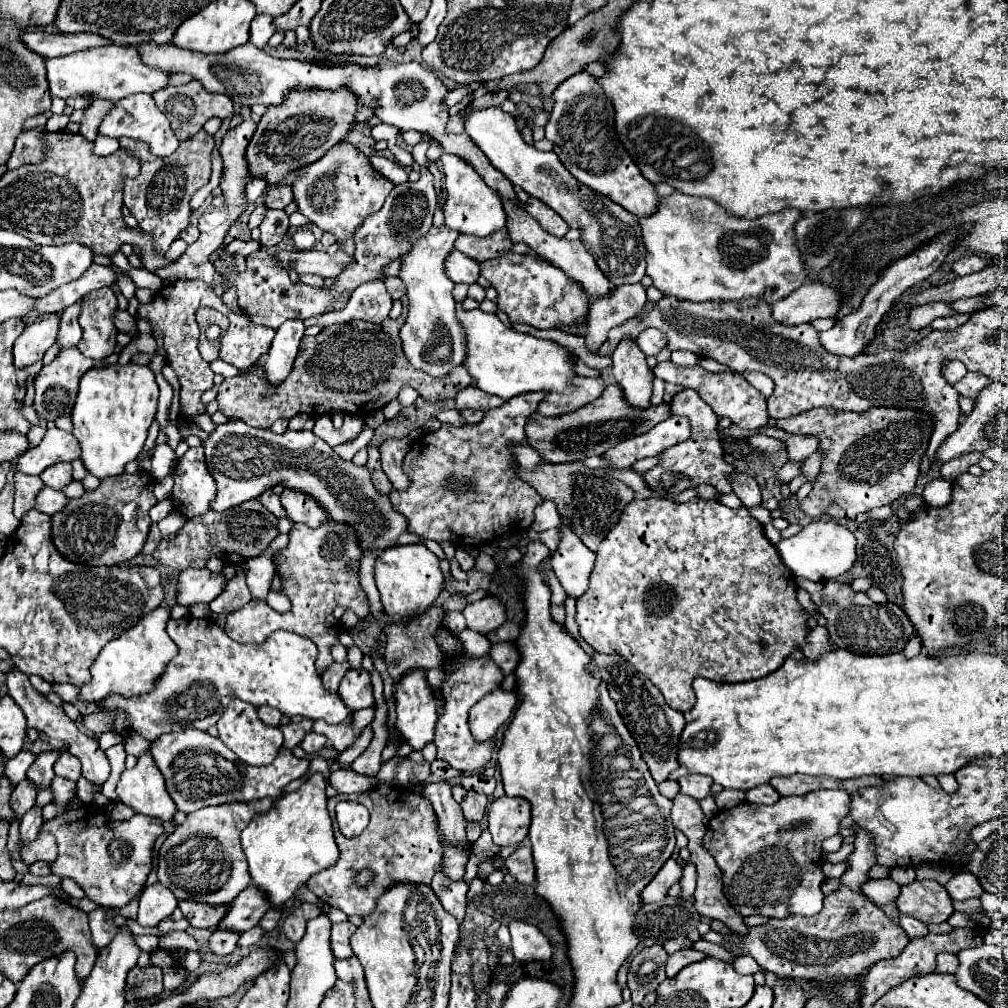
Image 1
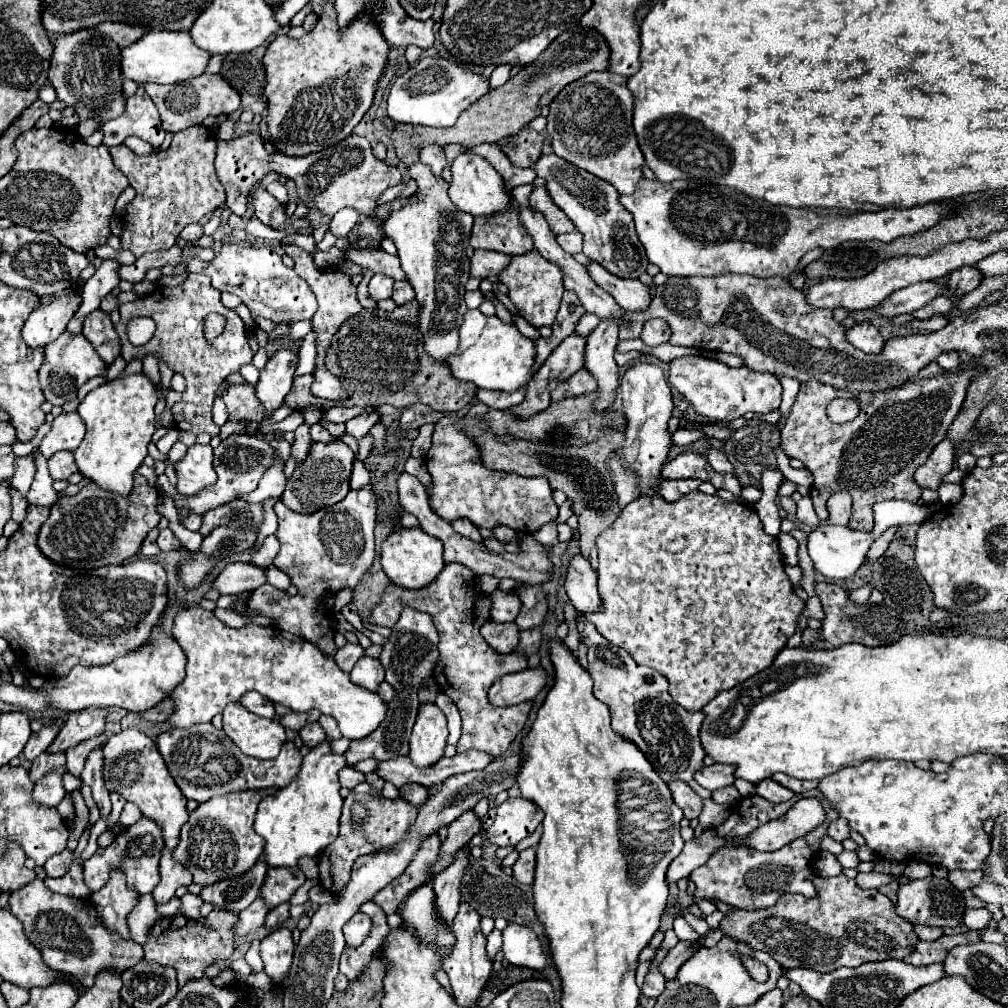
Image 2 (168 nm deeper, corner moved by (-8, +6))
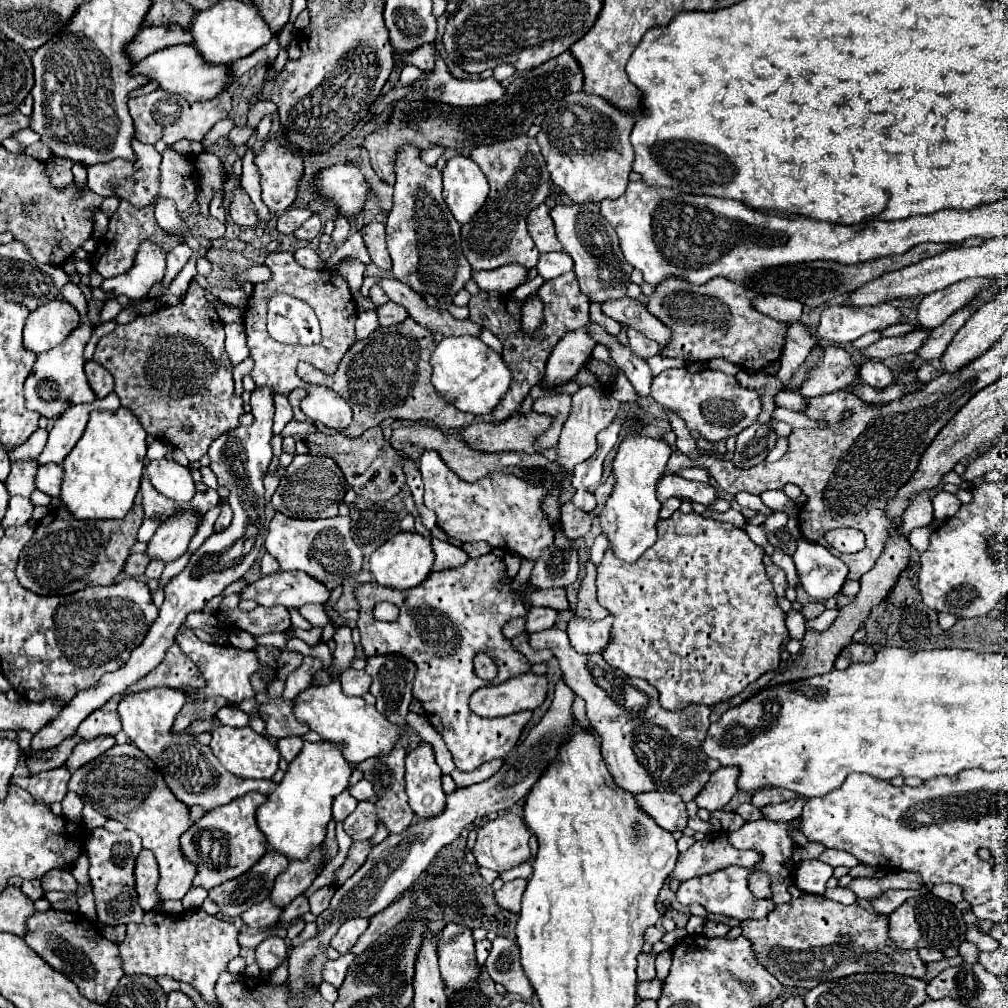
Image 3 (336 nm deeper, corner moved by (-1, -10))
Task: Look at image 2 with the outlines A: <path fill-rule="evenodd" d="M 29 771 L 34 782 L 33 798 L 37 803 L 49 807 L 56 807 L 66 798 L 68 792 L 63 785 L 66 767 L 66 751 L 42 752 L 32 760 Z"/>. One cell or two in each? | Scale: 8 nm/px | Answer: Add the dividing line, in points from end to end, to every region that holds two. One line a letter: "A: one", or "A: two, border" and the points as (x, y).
A: two, border (65, 765), (61, 764), (51, 768), (35, 783)

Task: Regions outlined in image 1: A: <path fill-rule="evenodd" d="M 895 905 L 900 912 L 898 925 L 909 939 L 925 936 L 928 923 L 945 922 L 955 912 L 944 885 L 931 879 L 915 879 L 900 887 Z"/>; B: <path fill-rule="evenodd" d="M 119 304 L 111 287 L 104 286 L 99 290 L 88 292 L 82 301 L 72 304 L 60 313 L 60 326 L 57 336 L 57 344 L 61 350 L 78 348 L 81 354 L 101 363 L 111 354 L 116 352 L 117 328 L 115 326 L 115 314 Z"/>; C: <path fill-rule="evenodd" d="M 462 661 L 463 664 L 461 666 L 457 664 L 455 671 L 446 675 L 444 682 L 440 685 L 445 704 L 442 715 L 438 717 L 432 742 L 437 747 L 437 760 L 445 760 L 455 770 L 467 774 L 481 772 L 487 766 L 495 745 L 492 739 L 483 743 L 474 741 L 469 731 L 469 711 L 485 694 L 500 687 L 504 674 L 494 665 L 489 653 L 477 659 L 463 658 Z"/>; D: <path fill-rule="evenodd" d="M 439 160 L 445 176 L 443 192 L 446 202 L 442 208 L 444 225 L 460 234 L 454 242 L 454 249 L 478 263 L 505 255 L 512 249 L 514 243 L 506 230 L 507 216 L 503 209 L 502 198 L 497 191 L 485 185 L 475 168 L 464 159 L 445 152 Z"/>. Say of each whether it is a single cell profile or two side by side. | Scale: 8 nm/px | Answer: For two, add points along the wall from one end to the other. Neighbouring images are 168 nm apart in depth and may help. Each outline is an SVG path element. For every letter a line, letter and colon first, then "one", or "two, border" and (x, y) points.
A: two, border (899, 913), (910, 914), (925, 925)
B: two, border (81, 301), (77, 317), (77, 322), (81, 328), (81, 338), (77, 347)
C: one
D: two, border (505, 229), (498, 229), (484, 236), (465, 233), (460, 235)

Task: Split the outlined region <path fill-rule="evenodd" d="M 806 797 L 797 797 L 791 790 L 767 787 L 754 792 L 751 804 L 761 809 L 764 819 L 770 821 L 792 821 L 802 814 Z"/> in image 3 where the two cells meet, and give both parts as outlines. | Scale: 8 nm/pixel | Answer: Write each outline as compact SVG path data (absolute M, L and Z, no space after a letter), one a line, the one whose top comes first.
M767 787L761 788L757 792L753 793L751 804L755 806L755 809L762 809L762 807L765 807L769 804L787 802L787 800L792 800L796 797L797 795L791 790Z
M796 797L787 802L769 804L762 807L761 812L764 819L770 821L792 821L801 816L805 802L807 802L806 797Z

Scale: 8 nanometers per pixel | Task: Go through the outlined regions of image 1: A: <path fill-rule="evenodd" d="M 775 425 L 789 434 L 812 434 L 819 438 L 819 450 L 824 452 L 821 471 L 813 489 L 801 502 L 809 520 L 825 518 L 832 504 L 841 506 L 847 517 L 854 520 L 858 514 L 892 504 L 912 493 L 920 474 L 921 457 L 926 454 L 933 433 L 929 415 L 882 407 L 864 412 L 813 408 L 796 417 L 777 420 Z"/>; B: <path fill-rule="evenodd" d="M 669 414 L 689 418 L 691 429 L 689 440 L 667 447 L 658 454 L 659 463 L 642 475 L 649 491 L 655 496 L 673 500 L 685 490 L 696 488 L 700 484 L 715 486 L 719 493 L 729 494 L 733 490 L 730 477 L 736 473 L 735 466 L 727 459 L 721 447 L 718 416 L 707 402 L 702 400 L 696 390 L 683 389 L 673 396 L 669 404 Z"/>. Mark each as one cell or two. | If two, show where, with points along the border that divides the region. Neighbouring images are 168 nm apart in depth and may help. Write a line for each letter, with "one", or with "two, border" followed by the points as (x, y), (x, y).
A: one
B: one

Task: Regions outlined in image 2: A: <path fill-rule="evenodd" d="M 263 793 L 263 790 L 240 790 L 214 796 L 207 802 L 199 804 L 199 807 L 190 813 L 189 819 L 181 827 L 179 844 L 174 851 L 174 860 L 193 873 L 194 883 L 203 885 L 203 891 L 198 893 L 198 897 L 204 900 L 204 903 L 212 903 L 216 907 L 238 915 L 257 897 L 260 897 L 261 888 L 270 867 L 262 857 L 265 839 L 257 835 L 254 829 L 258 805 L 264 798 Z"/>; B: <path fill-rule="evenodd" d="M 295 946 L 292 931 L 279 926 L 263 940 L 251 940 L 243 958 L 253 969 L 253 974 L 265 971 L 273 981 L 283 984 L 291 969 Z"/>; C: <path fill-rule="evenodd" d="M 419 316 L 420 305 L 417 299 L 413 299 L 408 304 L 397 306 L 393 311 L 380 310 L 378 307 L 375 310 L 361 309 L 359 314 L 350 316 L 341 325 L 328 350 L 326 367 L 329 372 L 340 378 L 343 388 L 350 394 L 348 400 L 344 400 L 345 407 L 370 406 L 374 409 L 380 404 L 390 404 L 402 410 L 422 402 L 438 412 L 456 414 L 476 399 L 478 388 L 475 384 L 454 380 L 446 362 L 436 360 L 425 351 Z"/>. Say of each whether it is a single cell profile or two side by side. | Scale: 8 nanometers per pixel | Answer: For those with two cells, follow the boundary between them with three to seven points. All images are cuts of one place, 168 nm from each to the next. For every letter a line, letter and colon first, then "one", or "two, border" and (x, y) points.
A: two, border (261, 856), (240, 874), (203, 886)
B: two, border (260, 940), (258, 953), (264, 970)
C: one

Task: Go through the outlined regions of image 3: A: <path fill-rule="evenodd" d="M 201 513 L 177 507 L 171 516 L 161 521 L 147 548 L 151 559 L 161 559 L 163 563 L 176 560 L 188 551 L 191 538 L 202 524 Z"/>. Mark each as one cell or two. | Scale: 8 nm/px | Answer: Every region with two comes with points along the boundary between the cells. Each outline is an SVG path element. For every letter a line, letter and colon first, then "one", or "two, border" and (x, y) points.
A: one

